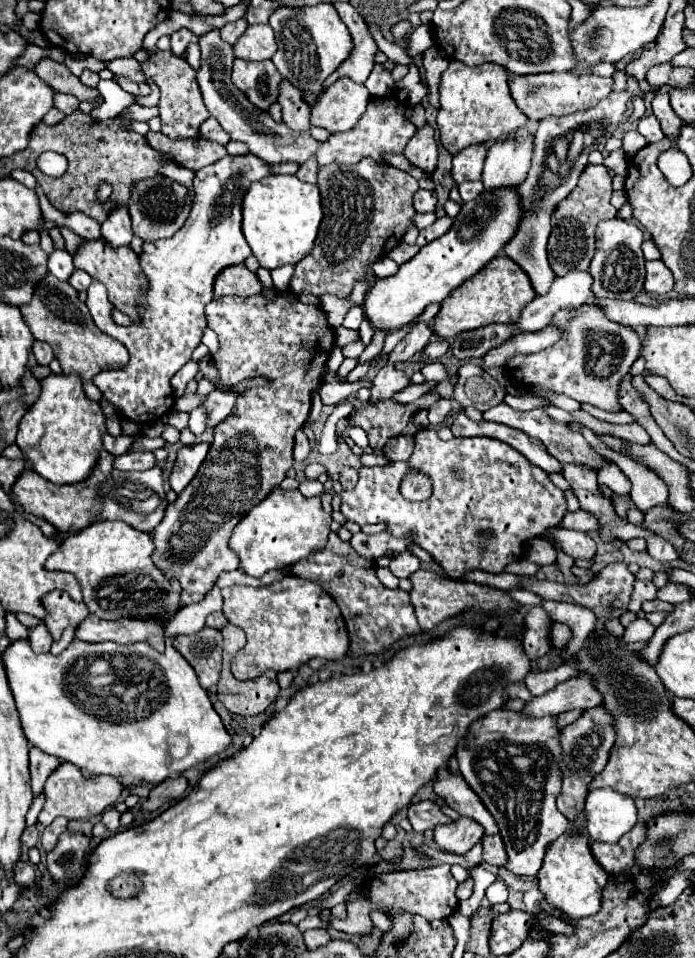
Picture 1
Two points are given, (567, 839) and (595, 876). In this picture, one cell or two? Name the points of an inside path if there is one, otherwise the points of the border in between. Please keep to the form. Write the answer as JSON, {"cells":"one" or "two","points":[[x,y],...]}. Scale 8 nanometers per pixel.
{"cells":"one","points":[[581,860],[596,874]]}

